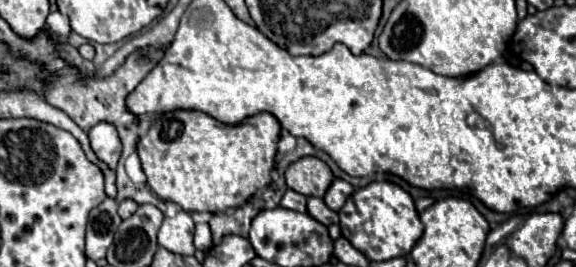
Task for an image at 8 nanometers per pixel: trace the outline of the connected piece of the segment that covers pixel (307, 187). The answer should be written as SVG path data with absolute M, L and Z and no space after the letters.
M301 157L285 171L287 187L313 197L323 197L333 181L331 169L317 157Z

